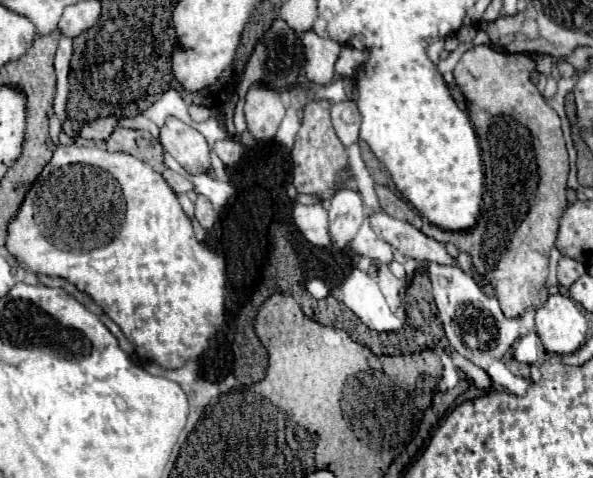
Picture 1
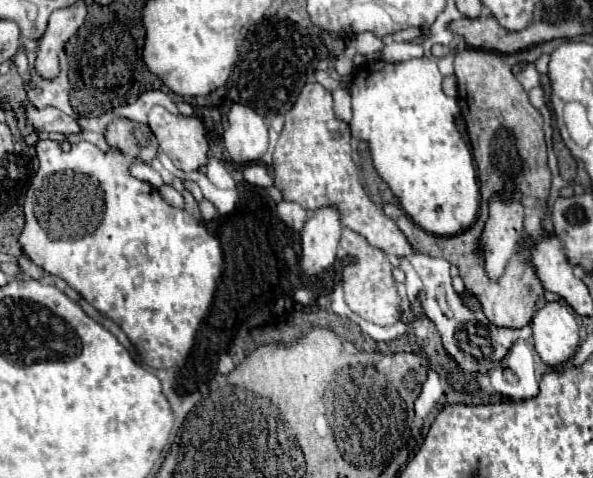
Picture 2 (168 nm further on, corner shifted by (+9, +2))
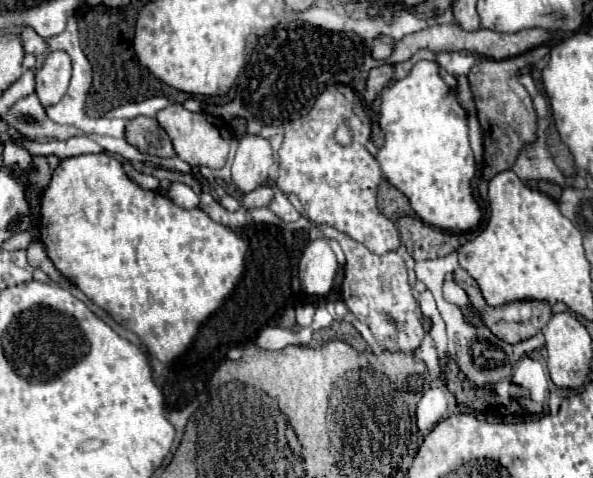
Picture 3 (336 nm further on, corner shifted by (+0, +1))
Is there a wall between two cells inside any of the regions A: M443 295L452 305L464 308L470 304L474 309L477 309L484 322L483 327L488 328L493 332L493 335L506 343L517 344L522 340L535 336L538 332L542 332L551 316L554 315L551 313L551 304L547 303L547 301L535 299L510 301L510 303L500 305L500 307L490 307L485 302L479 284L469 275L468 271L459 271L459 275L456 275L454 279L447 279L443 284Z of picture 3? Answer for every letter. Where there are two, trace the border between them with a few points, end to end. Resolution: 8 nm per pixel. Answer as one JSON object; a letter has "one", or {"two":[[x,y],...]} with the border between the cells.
{"A":{"two":[[454,279],[466,292],[470,303]]}}

